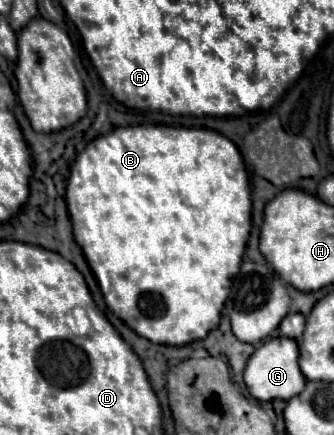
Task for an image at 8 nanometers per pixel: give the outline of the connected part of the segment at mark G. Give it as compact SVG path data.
M278 336L278 338L264 342L248 358L248 364L244 370L244 382L246 382L248 392L256 400L276 400L276 398L290 400L292 396L300 394L304 390L306 378L298 366L298 344L294 340L284 338L284 336Z

